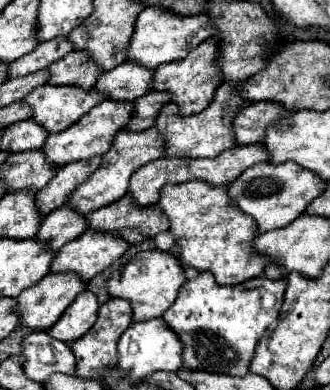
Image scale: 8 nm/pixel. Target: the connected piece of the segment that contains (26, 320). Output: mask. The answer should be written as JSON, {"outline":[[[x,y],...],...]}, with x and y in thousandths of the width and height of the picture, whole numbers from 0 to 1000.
{"outline":[[[142,703],[52,759],[58,831],[94,846],[148,846],[252,744],[258,723],[221,703]]]}

